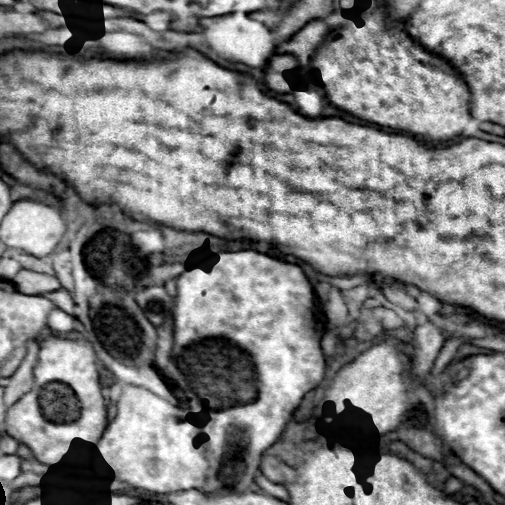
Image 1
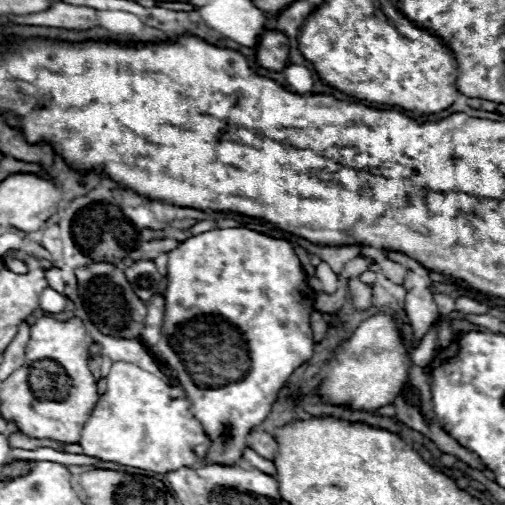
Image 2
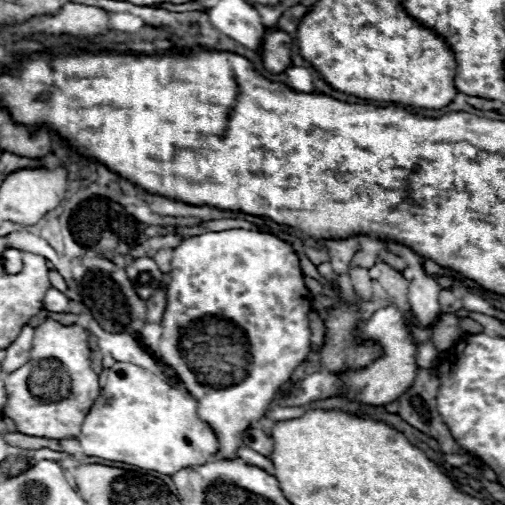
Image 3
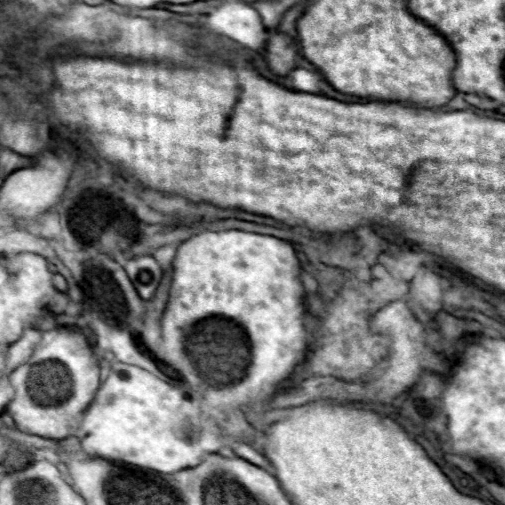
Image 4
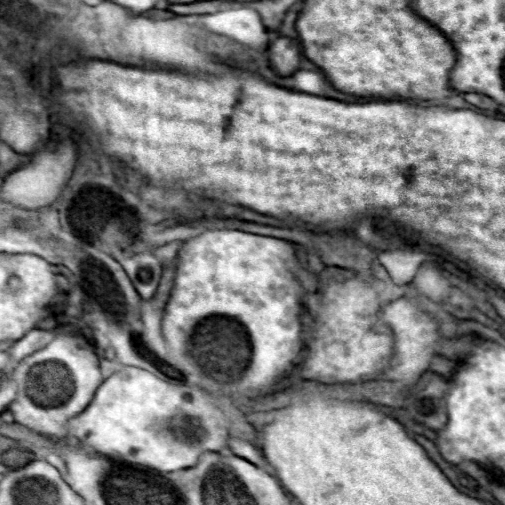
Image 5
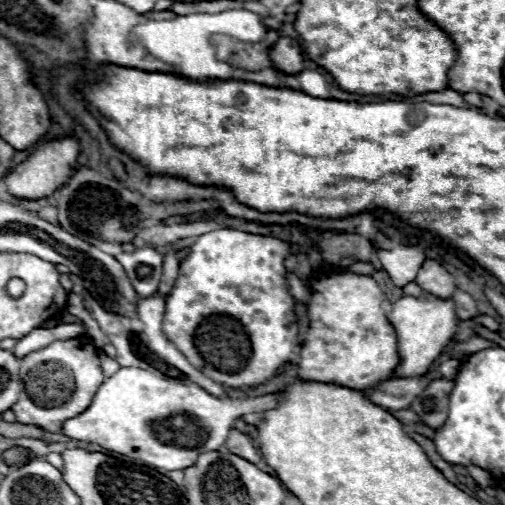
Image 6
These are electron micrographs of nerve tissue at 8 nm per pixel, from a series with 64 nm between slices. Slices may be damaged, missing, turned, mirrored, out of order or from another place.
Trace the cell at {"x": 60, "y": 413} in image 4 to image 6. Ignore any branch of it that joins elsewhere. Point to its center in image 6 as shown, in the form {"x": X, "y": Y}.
{"x": 60, "y": 381}

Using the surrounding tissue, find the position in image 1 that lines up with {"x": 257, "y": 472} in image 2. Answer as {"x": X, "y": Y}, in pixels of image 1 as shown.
{"x": 267, "y": 495}

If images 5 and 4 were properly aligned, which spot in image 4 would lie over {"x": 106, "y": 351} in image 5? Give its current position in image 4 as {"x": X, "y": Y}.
{"x": 106, "y": 351}

